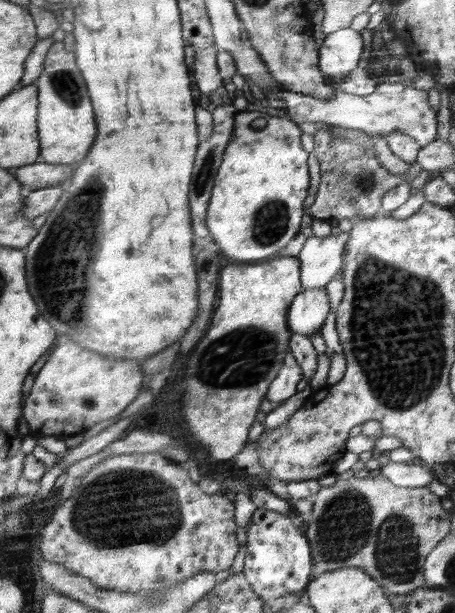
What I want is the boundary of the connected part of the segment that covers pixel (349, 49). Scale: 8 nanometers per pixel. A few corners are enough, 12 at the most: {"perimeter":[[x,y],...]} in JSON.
{"perimeter":[[350,26],[330,33],[320,47],[324,75],[351,73],[362,37]]}

